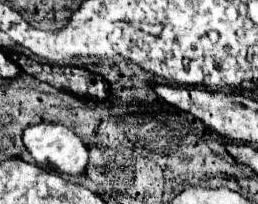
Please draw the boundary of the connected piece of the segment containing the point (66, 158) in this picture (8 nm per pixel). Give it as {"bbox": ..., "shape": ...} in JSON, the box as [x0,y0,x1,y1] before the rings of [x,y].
{"bbox":[24,124,88,174],"shape":[[[34,124],[24,130],[24,146],[32,158],[60,174],[84,174],[88,166],[86,144],[62,124]]]}

